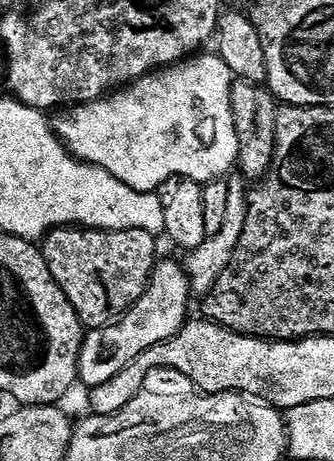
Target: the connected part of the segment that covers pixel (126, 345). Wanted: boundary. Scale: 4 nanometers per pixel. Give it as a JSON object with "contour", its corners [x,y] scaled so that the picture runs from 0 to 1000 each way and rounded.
{"contour":[[[485,560],[458,581],[446,625],[428,644],[416,644],[404,664],[350,698],[281,716],[257,733],[234,805],[240,829],[254,831],[257,842],[308,835],[308,826],[344,818],[344,809],[368,809],[368,800],[380,800],[404,774],[440,766],[440,757],[524,731],[569,690],[566,649],[572,651],[572,625],[551,577],[533,564],[527,570],[518,562]]]}

